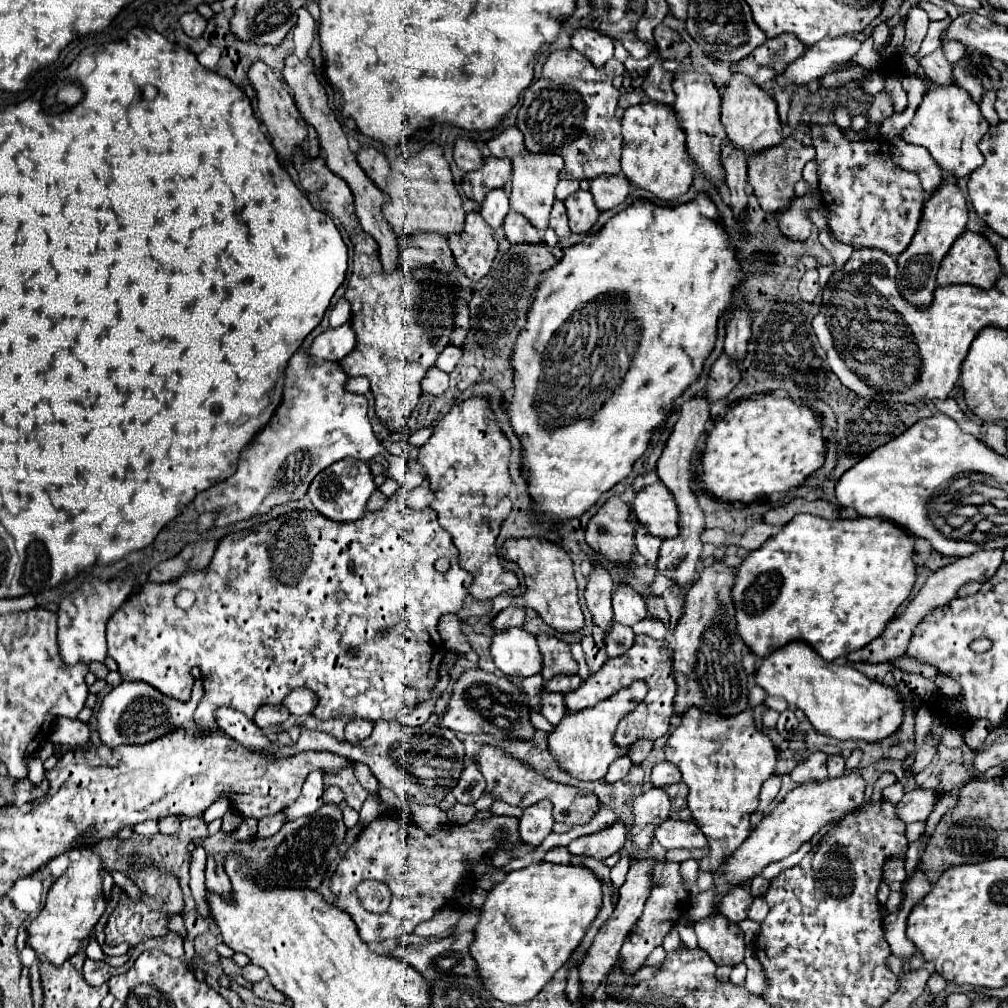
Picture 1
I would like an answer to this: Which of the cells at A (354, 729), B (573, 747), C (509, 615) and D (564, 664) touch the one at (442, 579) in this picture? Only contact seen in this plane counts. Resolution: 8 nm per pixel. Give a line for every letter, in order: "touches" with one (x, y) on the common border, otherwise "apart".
A: touches (363, 718)
B: apart
C: apart
D: apart

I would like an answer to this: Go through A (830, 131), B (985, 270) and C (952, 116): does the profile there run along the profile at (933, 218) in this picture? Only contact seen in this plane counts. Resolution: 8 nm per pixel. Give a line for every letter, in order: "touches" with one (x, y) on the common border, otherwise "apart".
A: touches (916, 228)
B: touches (944, 256)
C: touches (953, 176)

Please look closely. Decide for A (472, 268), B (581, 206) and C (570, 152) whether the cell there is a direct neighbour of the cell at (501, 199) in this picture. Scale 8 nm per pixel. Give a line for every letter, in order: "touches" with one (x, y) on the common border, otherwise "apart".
A: touches (485, 221)
B: apart
C: apart

